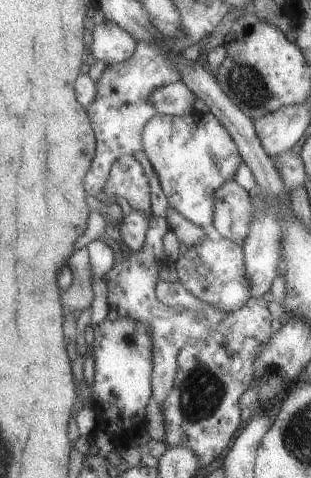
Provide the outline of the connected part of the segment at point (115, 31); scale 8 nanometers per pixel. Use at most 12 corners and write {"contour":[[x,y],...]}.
{"contour":[[97,16],[89,51],[106,65],[128,61],[139,41]]}

